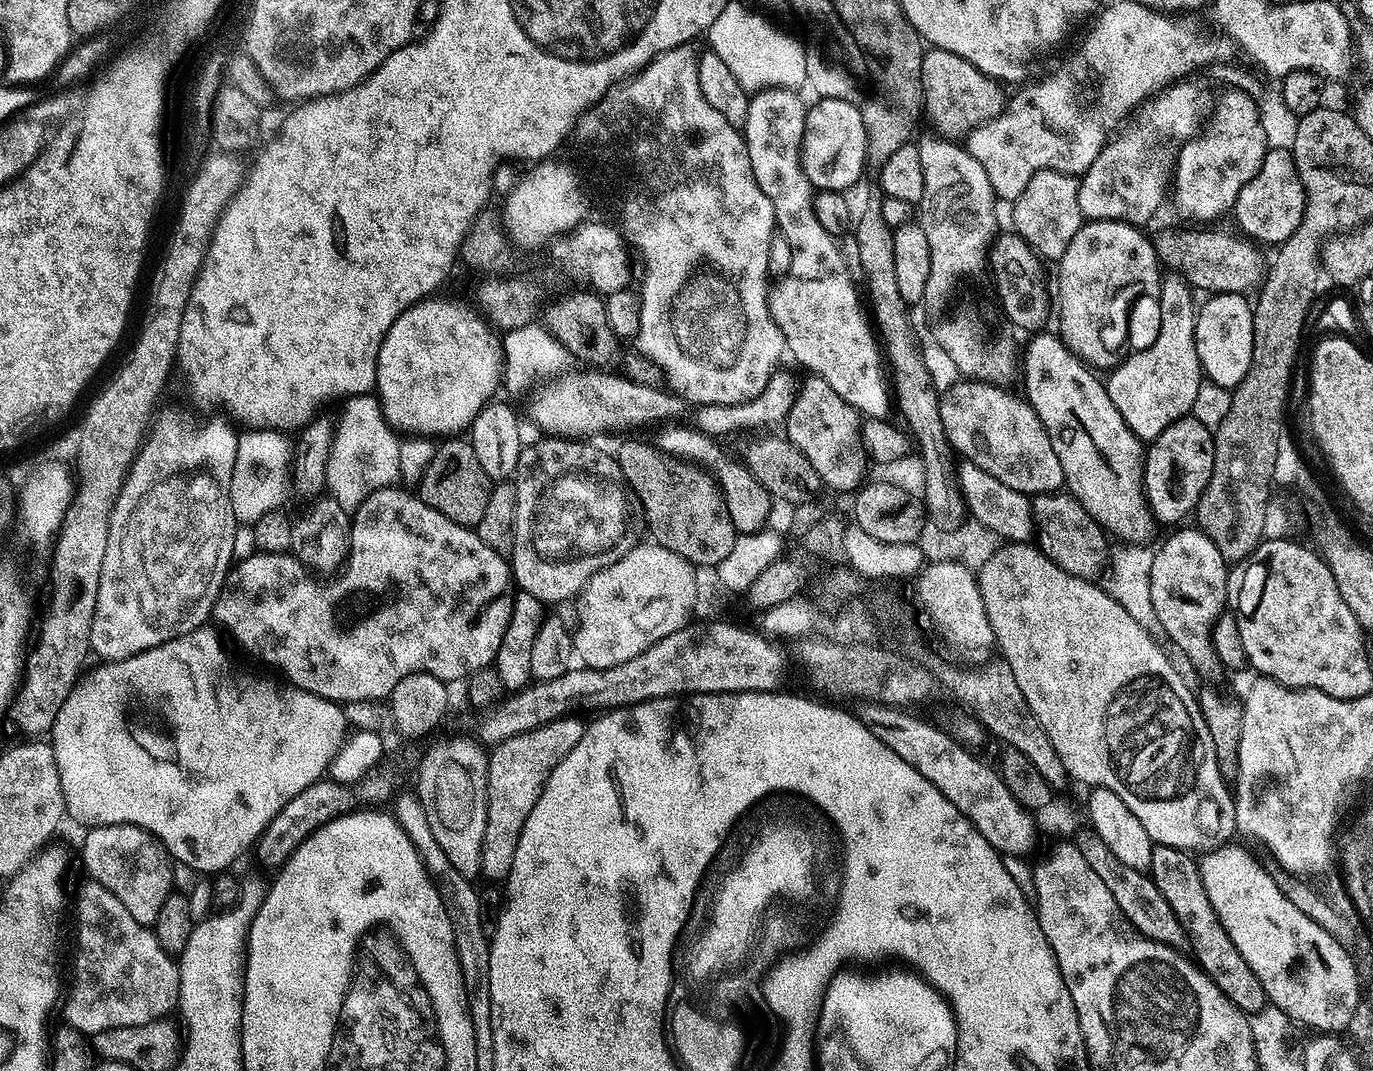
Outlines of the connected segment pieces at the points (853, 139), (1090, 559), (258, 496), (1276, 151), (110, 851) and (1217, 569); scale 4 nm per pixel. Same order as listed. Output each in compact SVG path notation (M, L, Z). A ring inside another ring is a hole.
M820 98L804 114L800 166L813 189L847 193L866 172L864 113L857 105L838 98Z
M1063 491L1036 494L1031 497L1032 516L1036 519L1036 530L1042 550L1066 574L1074 574L1083 580L1099 581L1110 564L1109 537L1100 523L1070 494Z
M244 430L237 435L238 454L234 458L234 474L230 478L230 506L241 525L255 524L262 514L270 514L285 503L290 492L290 469L293 466L294 444L285 433L275 430Z
M1269 147L1258 174L1254 174L1238 194L1234 209L1237 226L1249 241L1261 240L1264 244L1279 246L1292 237L1294 230L1298 230L1303 213L1304 187L1302 178L1298 178L1291 151L1287 147Z
M107 824L101 828L88 828L87 831L82 853L84 868L92 875L89 877L114 894L114 898L126 906L134 922L155 925L162 902L166 902L166 898L174 892L174 864L168 849L146 829L133 824Z
M1180 526L1160 549L1155 549L1150 570L1151 601L1162 624L1163 635L1173 640L1175 647L1190 658L1201 674L1221 671L1222 665L1212 641L1212 628L1228 599L1229 565L1218 554L1218 546L1195 526Z

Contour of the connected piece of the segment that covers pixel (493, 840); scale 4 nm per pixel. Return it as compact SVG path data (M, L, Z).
M561 718L538 730L506 738L491 749L488 757L488 793L486 794L486 832L482 834L480 858L481 877L488 882L507 881L510 866L514 866L514 850L518 850L518 838L522 838L522 826L534 810L534 802L542 794L554 766L578 746L586 724L580 718Z

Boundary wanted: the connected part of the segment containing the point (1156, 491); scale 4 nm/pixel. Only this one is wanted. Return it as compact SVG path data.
M1192 415L1175 420L1158 438L1147 445L1144 454L1144 496L1152 508L1152 514L1161 525L1179 525L1193 515L1196 503L1210 482L1214 470L1213 429L1202 426Z

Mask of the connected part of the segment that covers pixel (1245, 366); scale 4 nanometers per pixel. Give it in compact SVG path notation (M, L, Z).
M1217 292L1209 295L1203 305L1199 305L1196 313L1196 349L1200 359L1200 371L1218 386L1229 390L1237 388L1250 368L1250 358L1254 354L1254 318L1253 305L1247 295L1238 292Z

